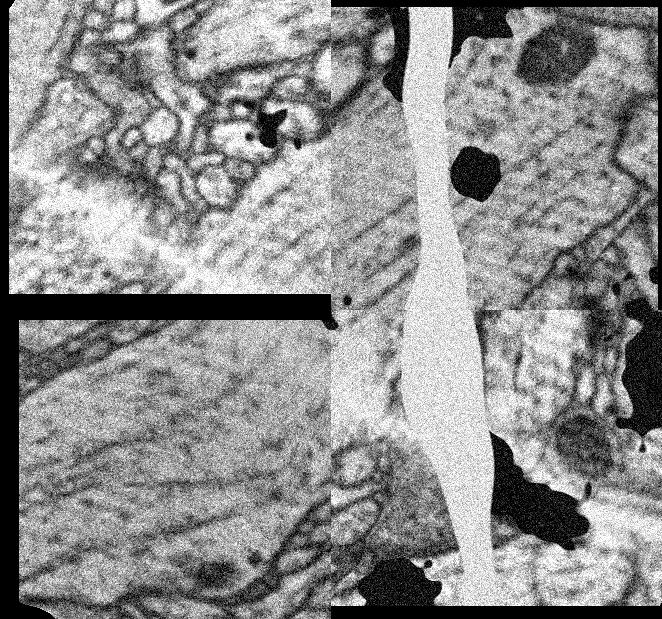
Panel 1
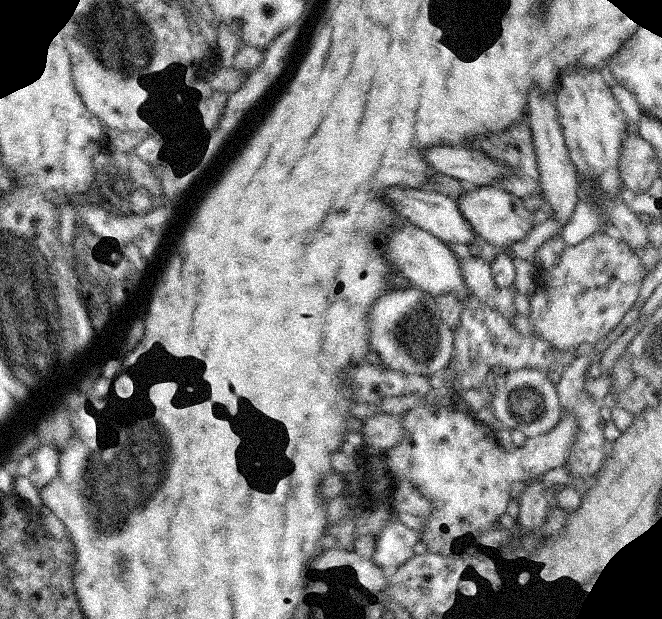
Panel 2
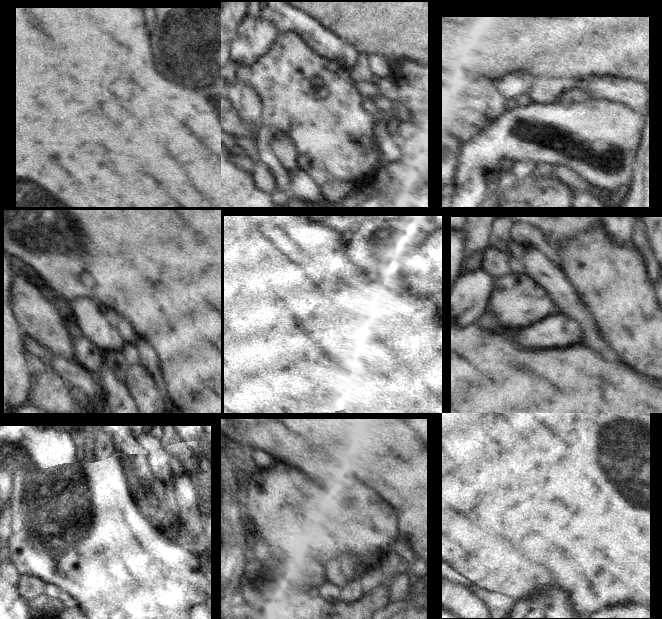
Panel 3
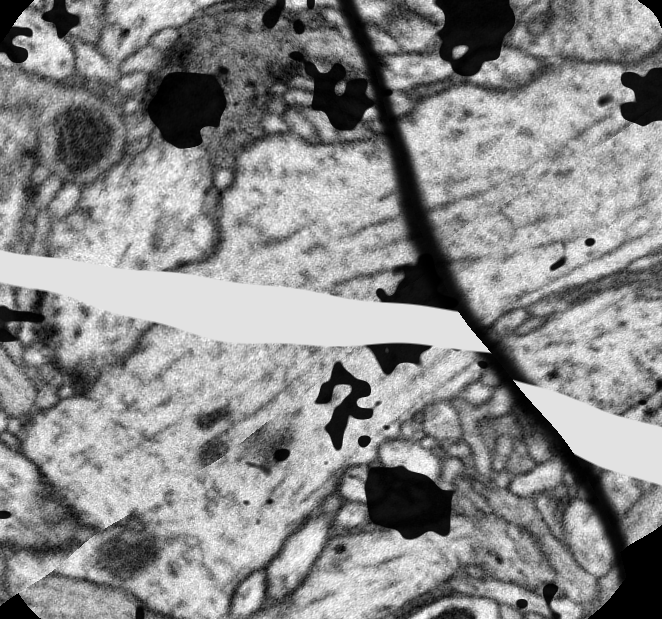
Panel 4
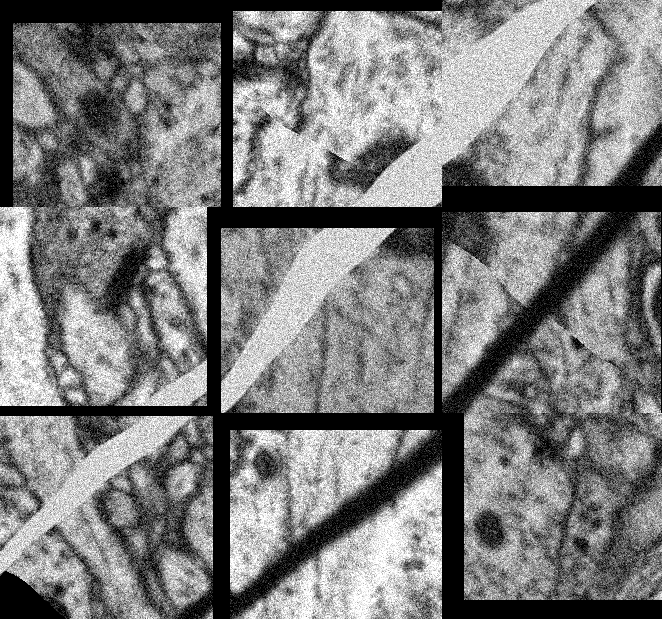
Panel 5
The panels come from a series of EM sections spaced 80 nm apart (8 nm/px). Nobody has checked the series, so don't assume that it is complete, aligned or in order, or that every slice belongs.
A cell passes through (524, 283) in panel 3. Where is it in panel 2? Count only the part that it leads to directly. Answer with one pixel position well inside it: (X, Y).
(494, 215)

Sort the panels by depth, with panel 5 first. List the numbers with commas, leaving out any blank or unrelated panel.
5, 4, 1, 3, 2

